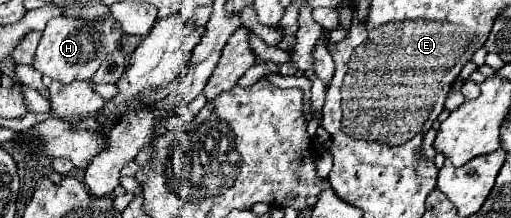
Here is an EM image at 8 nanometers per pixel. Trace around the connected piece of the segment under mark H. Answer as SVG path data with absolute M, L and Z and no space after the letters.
M54 17L52 21L48 21L42 33L32 65L42 75L48 75L50 79L60 81L64 85L72 81L88 81L94 77L102 59L118 47L120 37L122 37L122 29L120 25L116 25L112 17L104 21L80 21L80 19Z

